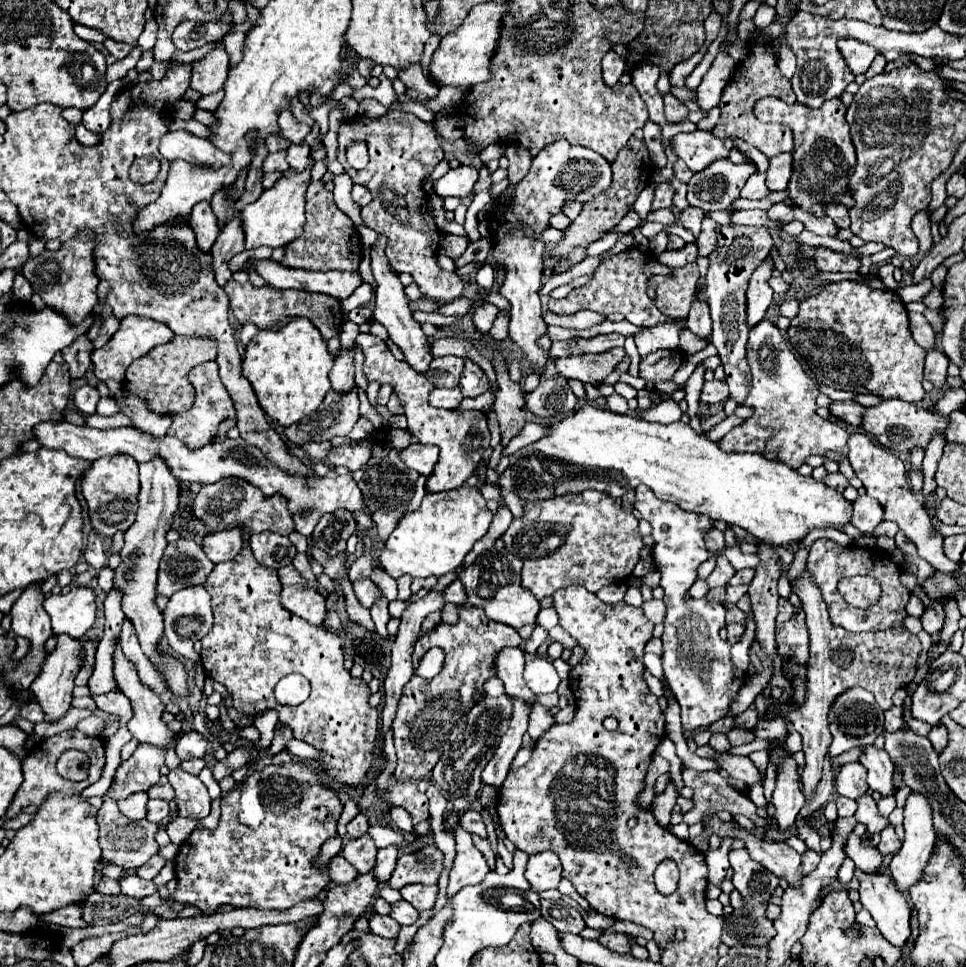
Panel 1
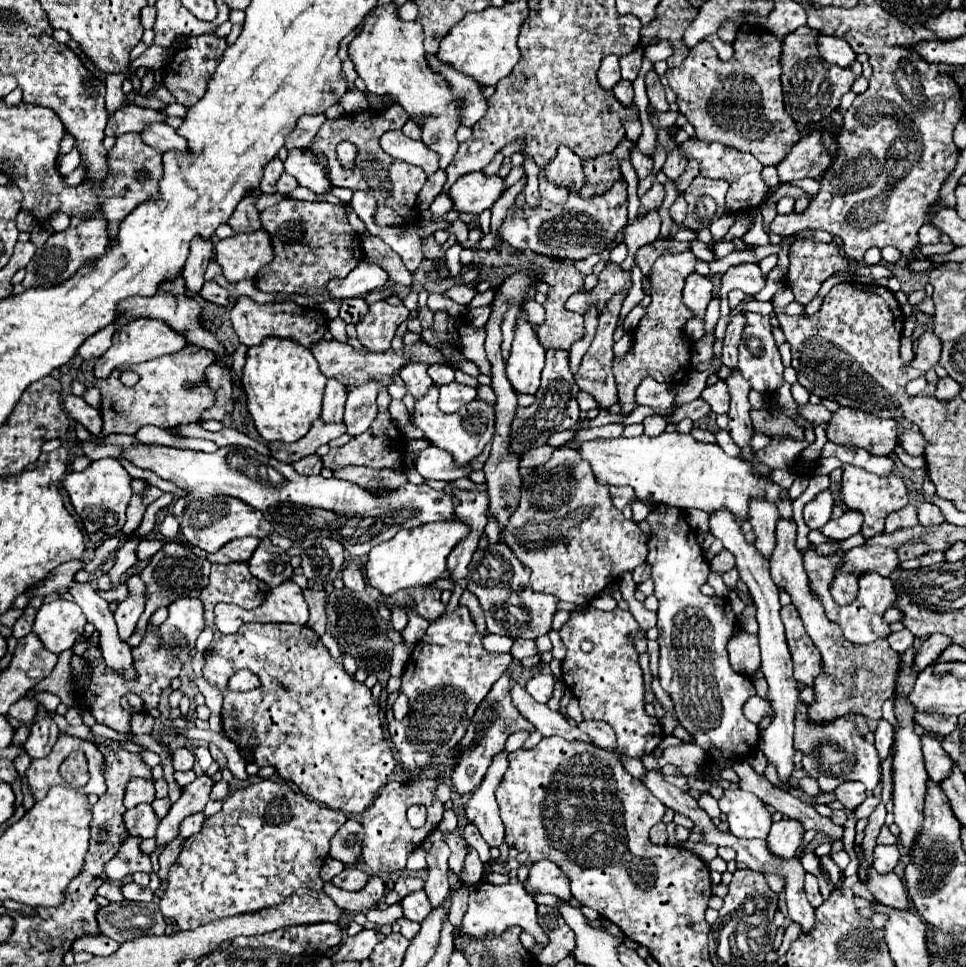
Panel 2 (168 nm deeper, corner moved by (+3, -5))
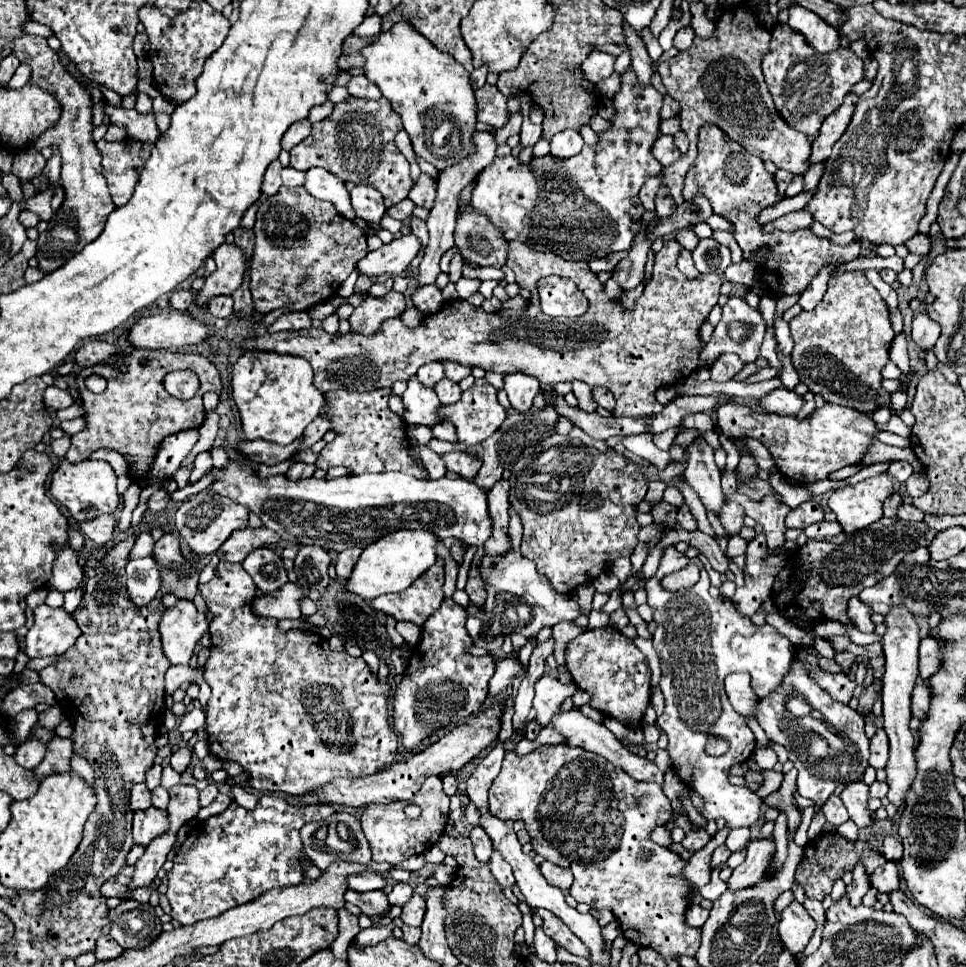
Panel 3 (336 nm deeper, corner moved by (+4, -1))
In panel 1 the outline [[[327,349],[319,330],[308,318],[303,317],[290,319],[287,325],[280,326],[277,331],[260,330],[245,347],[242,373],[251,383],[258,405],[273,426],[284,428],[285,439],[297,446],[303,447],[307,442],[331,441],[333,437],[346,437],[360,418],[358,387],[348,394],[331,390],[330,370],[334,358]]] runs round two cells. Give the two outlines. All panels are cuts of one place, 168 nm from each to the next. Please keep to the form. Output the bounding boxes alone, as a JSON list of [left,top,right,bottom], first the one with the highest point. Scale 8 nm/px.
[[242,317,334,428],[284,387,360,447]]

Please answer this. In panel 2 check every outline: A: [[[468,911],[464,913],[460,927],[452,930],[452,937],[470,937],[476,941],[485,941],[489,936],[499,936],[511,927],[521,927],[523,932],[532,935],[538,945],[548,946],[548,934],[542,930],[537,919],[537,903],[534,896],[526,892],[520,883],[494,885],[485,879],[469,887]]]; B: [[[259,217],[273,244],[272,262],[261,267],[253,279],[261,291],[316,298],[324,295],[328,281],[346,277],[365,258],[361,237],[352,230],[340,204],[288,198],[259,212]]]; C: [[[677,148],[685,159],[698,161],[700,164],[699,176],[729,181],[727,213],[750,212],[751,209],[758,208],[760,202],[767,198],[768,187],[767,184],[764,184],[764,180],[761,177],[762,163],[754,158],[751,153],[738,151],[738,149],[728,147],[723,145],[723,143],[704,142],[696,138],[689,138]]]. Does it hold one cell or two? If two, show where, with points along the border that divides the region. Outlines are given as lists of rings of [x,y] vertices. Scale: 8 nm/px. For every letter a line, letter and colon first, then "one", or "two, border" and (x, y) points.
A: one
B: one
C: one

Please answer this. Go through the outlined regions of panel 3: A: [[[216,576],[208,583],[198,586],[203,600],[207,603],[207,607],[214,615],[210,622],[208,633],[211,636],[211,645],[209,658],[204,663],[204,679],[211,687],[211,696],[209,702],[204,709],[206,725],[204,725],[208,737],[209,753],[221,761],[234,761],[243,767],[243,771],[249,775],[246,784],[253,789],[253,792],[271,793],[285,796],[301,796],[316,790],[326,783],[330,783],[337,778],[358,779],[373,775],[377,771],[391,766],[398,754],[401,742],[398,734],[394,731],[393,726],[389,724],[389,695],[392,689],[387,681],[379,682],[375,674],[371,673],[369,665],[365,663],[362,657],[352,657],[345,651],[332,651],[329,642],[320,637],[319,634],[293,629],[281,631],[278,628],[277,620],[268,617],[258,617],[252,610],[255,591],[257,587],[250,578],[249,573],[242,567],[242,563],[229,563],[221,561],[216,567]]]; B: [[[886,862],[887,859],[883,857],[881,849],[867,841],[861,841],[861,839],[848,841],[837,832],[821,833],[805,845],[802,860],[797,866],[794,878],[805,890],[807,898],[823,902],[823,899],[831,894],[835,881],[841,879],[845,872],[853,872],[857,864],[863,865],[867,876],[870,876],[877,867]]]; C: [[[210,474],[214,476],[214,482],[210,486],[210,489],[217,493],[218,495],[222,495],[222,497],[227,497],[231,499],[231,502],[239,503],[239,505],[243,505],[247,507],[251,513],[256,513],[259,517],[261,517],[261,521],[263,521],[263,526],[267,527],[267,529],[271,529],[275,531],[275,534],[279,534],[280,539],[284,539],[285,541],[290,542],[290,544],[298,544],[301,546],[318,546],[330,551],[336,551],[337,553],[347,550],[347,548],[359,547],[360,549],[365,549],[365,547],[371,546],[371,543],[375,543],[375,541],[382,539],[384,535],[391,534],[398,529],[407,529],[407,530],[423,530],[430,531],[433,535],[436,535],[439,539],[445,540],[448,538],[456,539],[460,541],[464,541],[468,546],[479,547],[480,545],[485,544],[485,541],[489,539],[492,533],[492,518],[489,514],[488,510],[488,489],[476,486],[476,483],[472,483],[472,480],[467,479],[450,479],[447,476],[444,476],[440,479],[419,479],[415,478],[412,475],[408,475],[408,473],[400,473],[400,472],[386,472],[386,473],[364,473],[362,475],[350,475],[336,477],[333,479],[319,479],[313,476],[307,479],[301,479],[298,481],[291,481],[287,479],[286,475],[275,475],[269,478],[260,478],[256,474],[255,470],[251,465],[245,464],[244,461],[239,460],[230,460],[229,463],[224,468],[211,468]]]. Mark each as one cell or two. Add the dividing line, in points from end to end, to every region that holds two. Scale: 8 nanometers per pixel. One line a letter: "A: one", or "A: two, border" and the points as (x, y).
A: one
B: one
C: one

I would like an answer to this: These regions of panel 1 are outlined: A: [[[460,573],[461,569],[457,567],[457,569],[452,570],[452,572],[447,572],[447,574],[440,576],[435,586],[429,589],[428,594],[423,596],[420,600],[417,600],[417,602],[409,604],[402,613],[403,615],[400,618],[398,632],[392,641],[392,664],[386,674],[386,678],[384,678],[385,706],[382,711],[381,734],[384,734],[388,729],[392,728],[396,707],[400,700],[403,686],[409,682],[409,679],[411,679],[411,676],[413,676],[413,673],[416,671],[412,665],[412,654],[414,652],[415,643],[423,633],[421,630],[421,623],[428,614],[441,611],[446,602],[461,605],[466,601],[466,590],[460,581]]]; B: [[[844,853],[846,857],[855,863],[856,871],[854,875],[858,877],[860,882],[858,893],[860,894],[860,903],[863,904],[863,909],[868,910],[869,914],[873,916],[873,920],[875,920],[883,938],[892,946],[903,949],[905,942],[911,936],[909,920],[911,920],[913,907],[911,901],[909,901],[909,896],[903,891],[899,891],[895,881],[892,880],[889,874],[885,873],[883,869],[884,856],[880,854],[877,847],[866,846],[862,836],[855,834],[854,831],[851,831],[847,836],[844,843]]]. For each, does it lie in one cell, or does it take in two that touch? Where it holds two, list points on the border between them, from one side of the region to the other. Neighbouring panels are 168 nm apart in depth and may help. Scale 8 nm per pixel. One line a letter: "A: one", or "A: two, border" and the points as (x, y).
A: two, border (459, 579), (452, 582), (442, 592), (442, 597), (446, 601)
B: two, border (856, 870), (858, 869), (869, 874), (884, 872)

